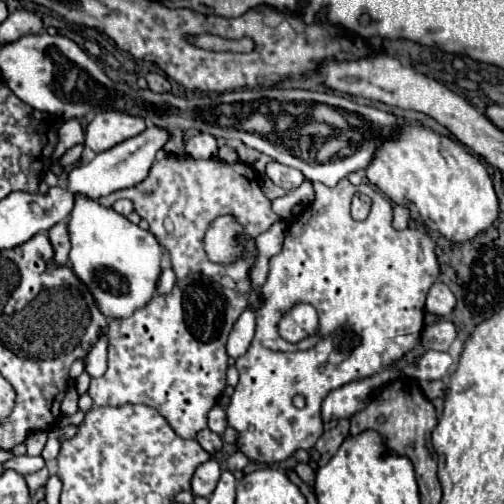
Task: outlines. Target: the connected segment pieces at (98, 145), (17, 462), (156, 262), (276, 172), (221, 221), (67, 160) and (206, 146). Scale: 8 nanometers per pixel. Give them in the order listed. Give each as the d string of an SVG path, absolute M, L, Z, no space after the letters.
M107 110L97 114L85 130L85 146L93 152L103 152L115 144L133 138L145 130L145 120L129 116L127 112Z
M17 456L17 458L11 458L9 462L5 462L3 466L11 468L11 470L15 470L19 474L31 474L31 472L43 468L45 460L41 456L37 456L37 458L33 458L33 456Z
M85 194L75 196L67 230L71 240L71 268L89 288L103 316L129 318L149 302L155 294L155 282L161 274L163 258L163 248L149 230L141 230L113 208L105 208Z
M275 160L265 166L265 174L267 174L277 186L281 186L281 188L285 188L285 190L295 190L295 188L299 188L299 186L303 184L303 180L305 180L303 172L299 172L297 168L289 168L289 166L285 166L285 164L279 164L279 162L275 162Z
M231 216L217 218L211 228L205 234L205 250L207 256L213 262L233 262L241 248L237 246L237 234L239 234L239 224Z
M77 144L77 146L69 148L69 150L65 152L65 156L59 160L59 162L61 162L61 166L79 164L79 160L81 160L81 156L83 156L83 150L85 150L85 146L83 146L83 144Z
M199 132L197 136L191 136L185 142L185 150L193 158L215 158L217 156L217 138L207 132Z

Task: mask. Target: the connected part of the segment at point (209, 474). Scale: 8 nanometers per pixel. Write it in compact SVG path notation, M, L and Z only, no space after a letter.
M215 460L205 462L203 466L197 468L197 472L191 478L191 492L195 496L203 496L209 498L213 494L213 490L217 488L217 482L221 478L221 468Z

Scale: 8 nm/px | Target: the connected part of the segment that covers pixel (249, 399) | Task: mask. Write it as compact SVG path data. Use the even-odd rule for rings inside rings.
M347 178L333 188L321 182L315 182L313 186L315 202L311 202L299 218L289 220L283 250L269 260L269 276L261 288L261 304L255 310L255 338L249 350L237 358L235 368L239 370L239 382L231 396L231 404L225 410L229 426L239 432L239 450L255 462L283 462L297 450L309 450L315 446L323 434L323 420L319 414L321 402L331 390L373 376L419 344L425 316L423 302L441 270L435 256L437 242L417 228L393 228L393 204L377 188L369 184L353 186ZM357 192L373 198L373 208L363 222L355 222L349 212L353 194ZM297 302L309 302L315 306L319 312L319 336L325 338L309 350L283 350L283 338L277 332L277 322L281 314ZM333 350L339 350L339 356L343 358L339 364L331 362ZM297 394L307 402L301 410L293 406L293 398Z

